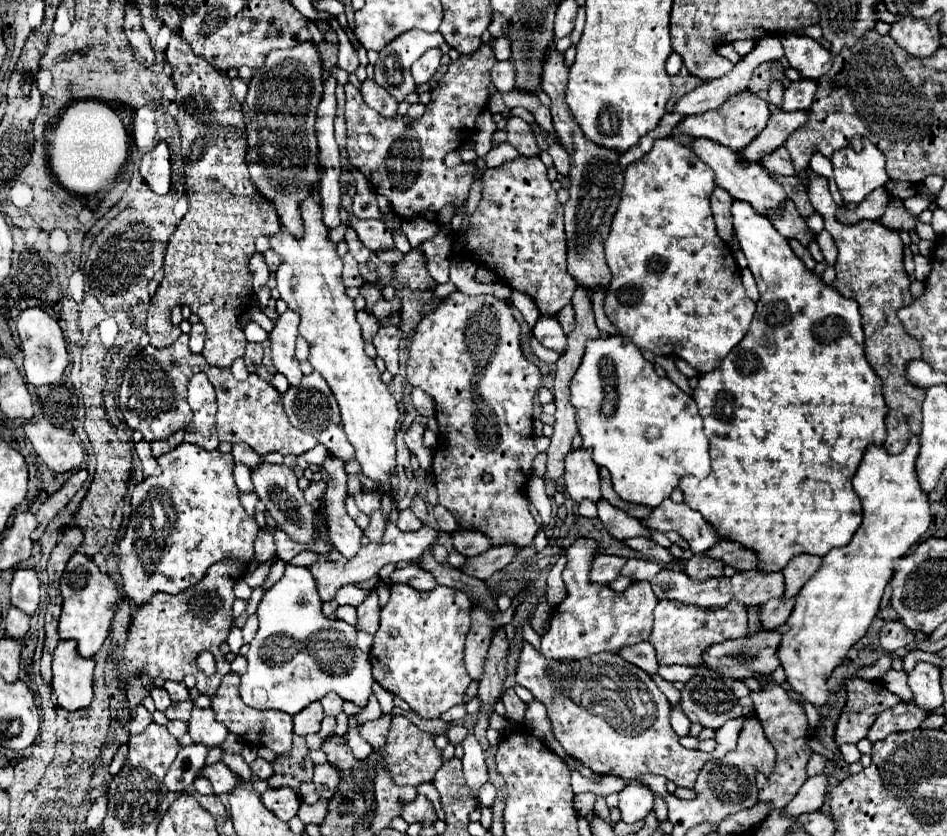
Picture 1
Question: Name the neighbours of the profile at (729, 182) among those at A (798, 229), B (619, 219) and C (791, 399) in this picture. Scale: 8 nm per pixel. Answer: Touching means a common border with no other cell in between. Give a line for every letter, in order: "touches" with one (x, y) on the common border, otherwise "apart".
A: touches (779, 212)
B: touches (705, 163)
C: touches (752, 208)

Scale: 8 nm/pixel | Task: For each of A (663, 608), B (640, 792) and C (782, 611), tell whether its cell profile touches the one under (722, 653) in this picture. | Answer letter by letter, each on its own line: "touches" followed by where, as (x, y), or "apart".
A: touches (720, 643)
B: apart
C: touches (770, 630)

